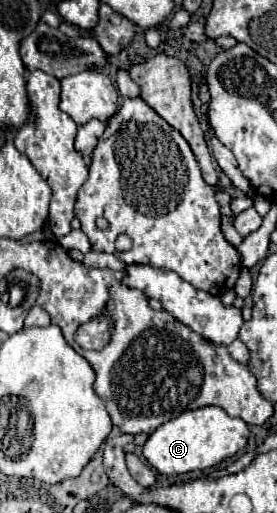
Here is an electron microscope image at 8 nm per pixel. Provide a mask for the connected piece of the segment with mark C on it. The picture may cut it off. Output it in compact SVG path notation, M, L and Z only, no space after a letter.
M202 407L186 411L180 417L160 425L144 445L146 461L162 475L184 475L190 471L210 469L246 447L250 437L248 425L240 417L228 417L220 407Z

